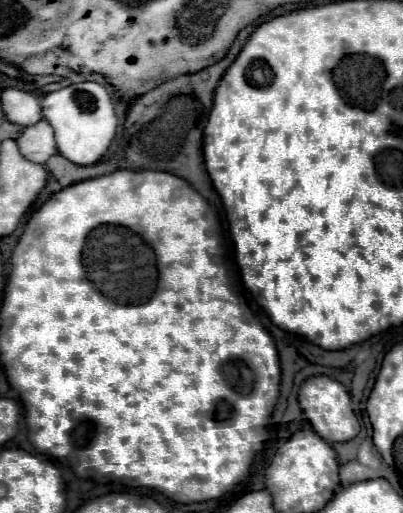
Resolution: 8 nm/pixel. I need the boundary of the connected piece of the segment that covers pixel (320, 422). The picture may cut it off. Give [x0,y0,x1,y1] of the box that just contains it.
[299,375,361,443]

